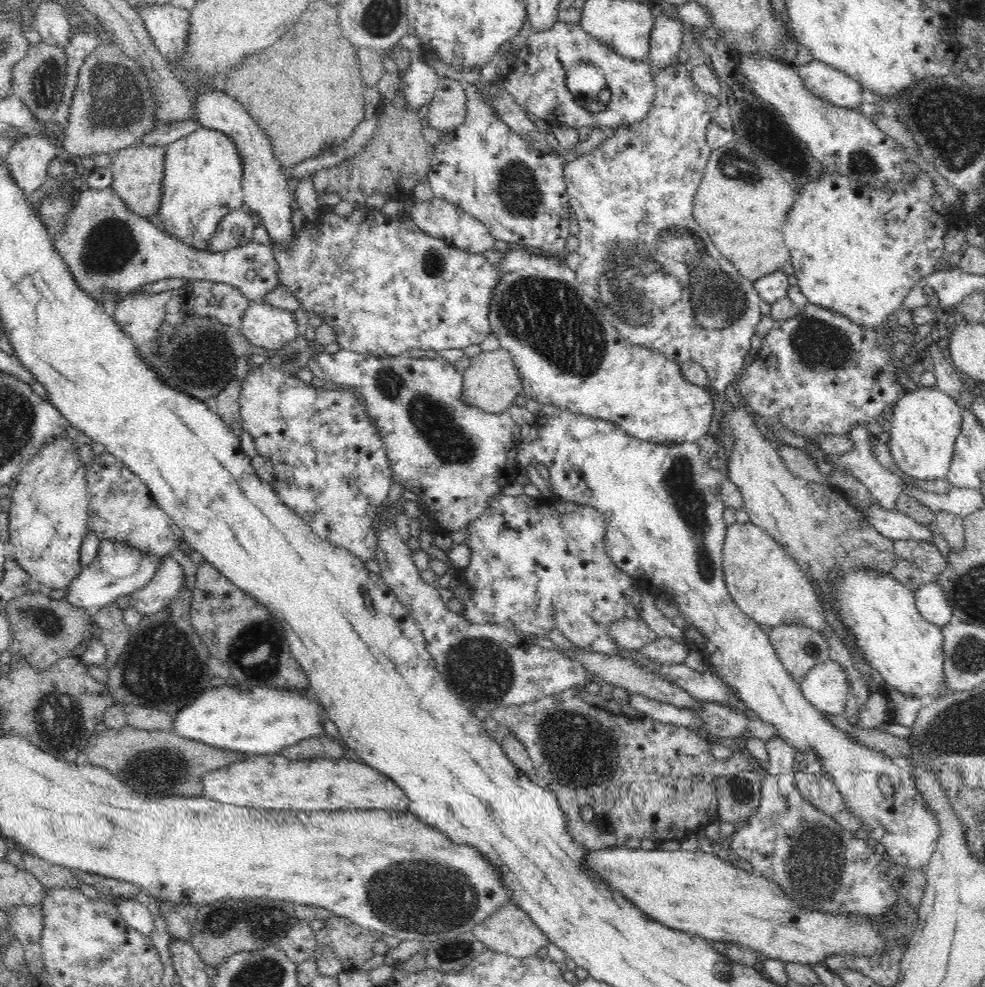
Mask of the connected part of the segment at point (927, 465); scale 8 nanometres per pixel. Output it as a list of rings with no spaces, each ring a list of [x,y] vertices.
[[[934,386],[910,390],[892,409],[888,449],[898,470],[918,480],[944,479],[950,470],[956,438],[961,431],[963,407]]]

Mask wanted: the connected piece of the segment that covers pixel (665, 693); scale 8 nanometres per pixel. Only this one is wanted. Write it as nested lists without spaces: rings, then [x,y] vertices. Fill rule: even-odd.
[[[575,648],[568,656],[569,658],[573,658],[576,662],[582,664],[582,666],[584,666],[590,674],[591,678],[596,679],[601,683],[610,684],[612,686],[620,686],[629,694],[638,693],[660,703],[667,703],[682,709],[690,709],[692,713],[696,713],[701,708],[701,701],[696,699],[696,697],[693,697],[685,689],[678,687],[678,685],[666,679],[662,679],[662,677],[660,677],[660,675],[656,675],[656,673],[648,673],[648,671],[644,671],[644,669],[640,667],[640,664],[634,663],[634,660],[627,656],[620,657],[604,655],[588,651],[580,651],[578,648]]]

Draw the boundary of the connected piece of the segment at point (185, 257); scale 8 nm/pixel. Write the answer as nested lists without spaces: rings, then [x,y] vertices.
[[[111,187],[88,189],[79,198],[66,218],[63,232],[51,240],[78,286],[101,305],[110,302],[117,292],[130,292],[168,278],[231,284],[250,302],[262,302],[268,292],[280,285],[271,246],[252,241],[224,252],[196,250],[168,237],[146,218],[131,212]]]

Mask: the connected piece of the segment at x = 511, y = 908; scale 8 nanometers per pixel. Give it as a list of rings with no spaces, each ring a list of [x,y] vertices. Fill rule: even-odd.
[[[514,902],[500,906],[492,916],[488,916],[485,922],[478,924],[473,933],[488,949],[516,958],[534,956],[540,948],[544,948],[549,943],[548,937],[540,931],[540,928],[532,921],[528,913],[524,912]]]

